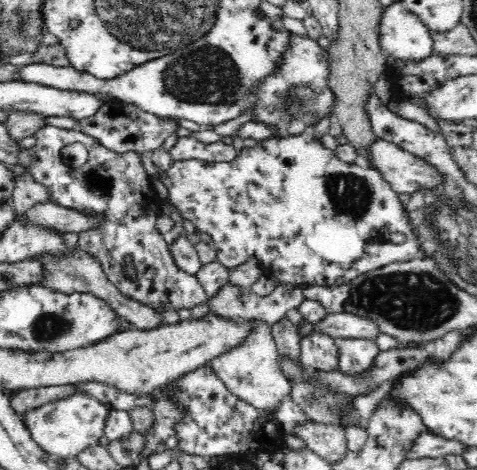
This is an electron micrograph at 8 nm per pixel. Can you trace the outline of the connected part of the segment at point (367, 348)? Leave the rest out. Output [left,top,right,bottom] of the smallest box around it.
[334,336,380,373]

